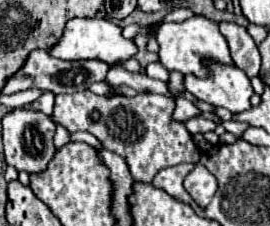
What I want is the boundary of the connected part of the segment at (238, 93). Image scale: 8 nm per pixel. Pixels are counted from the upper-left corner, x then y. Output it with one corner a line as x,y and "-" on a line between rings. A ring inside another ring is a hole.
213,64
213,72
205,80
185,76
185,90
197,100
227,108
229,112
243,112
251,108
249,100
253,96
253,88
245,72
237,66
217,68
217,64

